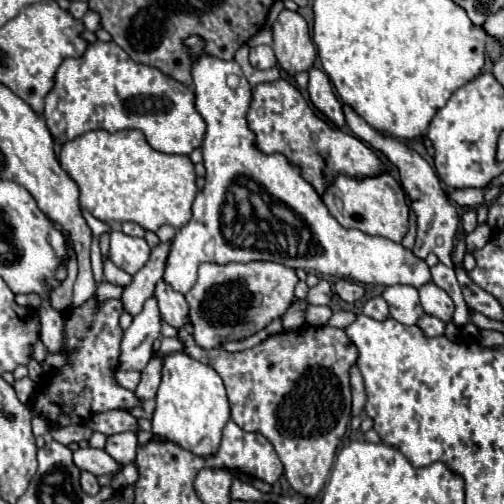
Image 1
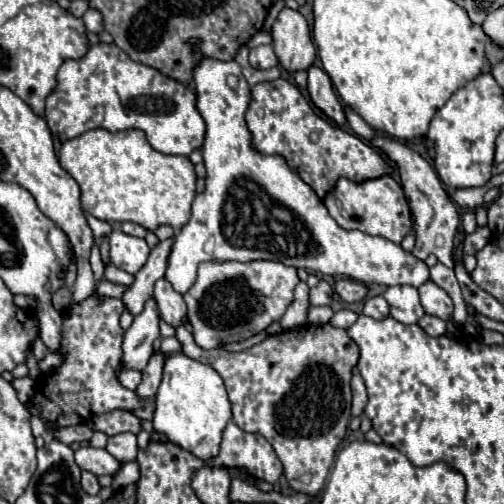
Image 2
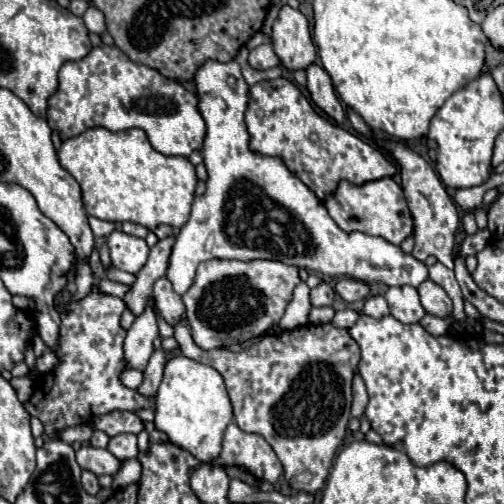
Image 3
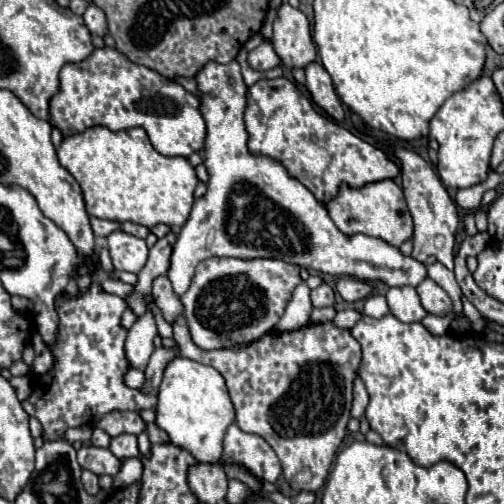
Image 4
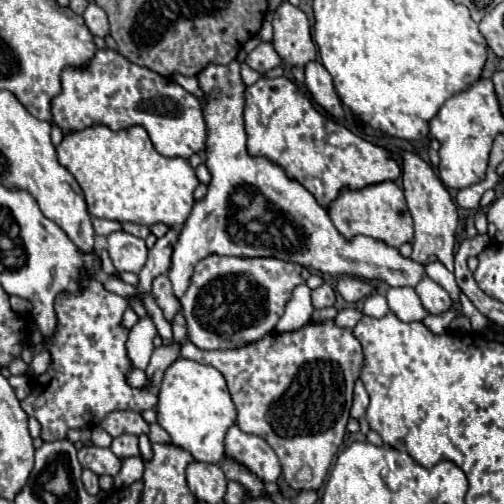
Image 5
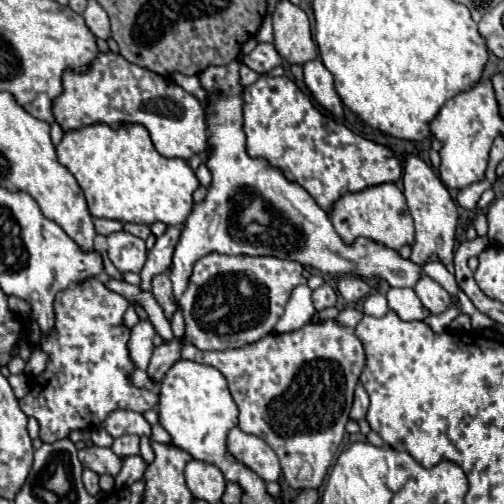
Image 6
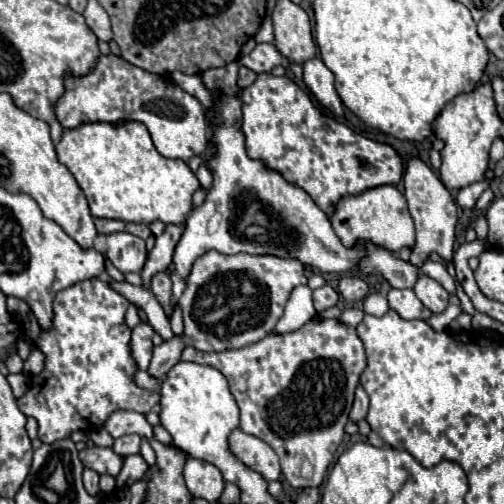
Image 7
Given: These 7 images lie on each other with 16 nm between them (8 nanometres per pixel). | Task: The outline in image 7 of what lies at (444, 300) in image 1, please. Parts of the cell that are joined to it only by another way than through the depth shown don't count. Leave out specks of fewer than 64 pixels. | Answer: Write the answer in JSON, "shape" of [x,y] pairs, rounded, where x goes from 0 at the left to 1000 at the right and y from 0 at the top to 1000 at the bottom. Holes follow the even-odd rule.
{"shape":[[[837,544],[821,567],[825,587],[833,591],[833,599],[857,619],[857,623],[873,623],[881,619],[881,611],[889,607],[889,591],[893,583],[857,552],[849,552],[845,544]]]}

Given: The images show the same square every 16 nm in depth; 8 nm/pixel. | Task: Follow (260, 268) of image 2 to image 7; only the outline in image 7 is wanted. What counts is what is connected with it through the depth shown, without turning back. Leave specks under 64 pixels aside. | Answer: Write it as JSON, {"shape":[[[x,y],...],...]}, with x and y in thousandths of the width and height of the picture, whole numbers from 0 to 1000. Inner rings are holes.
{"shape":[[[429,496],[397,508],[369,556],[369,575],[353,595],[365,623],[365,663],[345,667],[306,690],[294,742],[321,754],[329,738],[357,714],[365,687],[385,687],[401,698],[440,698],[460,690],[484,690],[520,675],[544,659],[552,631],[563,623],[563,607],[575,579],[591,563],[607,563],[603,528],[579,512],[548,508],[496,508],[464,504],[444,508]]]}

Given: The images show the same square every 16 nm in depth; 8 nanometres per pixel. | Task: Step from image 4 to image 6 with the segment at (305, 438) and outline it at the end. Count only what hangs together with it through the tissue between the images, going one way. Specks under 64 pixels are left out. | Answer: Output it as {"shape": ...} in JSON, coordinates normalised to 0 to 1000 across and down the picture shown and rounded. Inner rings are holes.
{"shape":[[[357,615],[341,631],[341,655],[345,655],[345,671],[361,679],[365,714],[425,726],[444,742],[456,782],[472,806],[472,849],[488,861],[516,865],[536,881],[536,889],[556,909],[567,956],[587,972],[635,968],[647,948],[651,925],[659,921],[663,901],[683,869],[687,837],[694,833],[702,766],[722,730],[722,690],[714,675],[706,675],[702,655],[687,647],[671,647],[667,635],[611,639],[595,655],[567,659],[567,663],[540,659],[520,675],[512,675],[508,683],[492,683],[472,694],[425,694],[425,698],[401,698],[389,687],[365,679],[369,663],[365,663],[365,631]]]}

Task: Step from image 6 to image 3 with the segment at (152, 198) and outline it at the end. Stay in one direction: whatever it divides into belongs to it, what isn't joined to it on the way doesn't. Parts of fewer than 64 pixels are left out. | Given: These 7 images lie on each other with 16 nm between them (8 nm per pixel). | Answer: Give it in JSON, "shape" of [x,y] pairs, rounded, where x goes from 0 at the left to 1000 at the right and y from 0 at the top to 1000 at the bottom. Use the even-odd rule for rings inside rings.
{"shape":[[[183,254],[135,274],[115,298],[123,333],[159,365],[163,405],[179,429],[214,440],[270,440],[294,456],[317,444],[361,452],[373,440],[389,377],[389,341],[365,310],[325,310],[310,302],[286,258],[258,254],[218,262]]]}

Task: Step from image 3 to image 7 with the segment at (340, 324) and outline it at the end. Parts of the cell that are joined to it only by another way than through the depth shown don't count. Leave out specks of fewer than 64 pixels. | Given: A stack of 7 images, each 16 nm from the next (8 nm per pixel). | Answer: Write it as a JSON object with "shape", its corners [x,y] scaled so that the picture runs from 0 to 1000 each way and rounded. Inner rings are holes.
{"shape":[[[690,611],[690,615],[683,615],[683,619],[675,623],[671,639],[675,639],[675,643],[687,643],[687,647],[710,647],[718,631],[722,631],[722,619],[718,619],[718,615],[710,615],[710,611]]]}

